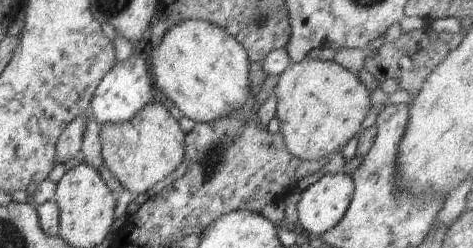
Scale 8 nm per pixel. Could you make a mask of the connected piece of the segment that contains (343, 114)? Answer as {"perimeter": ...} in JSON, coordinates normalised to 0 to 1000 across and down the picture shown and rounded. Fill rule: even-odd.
{"perimeter":[[[653,234],[632,258],[617,258],[590,306],[581,351],[586,387],[584,468],[590,476],[592,536],[598,544],[607,605],[638,649],[693,637],[753,548],[784,423],[782,367],[770,335],[732,274],[704,250],[662,246]]]}

